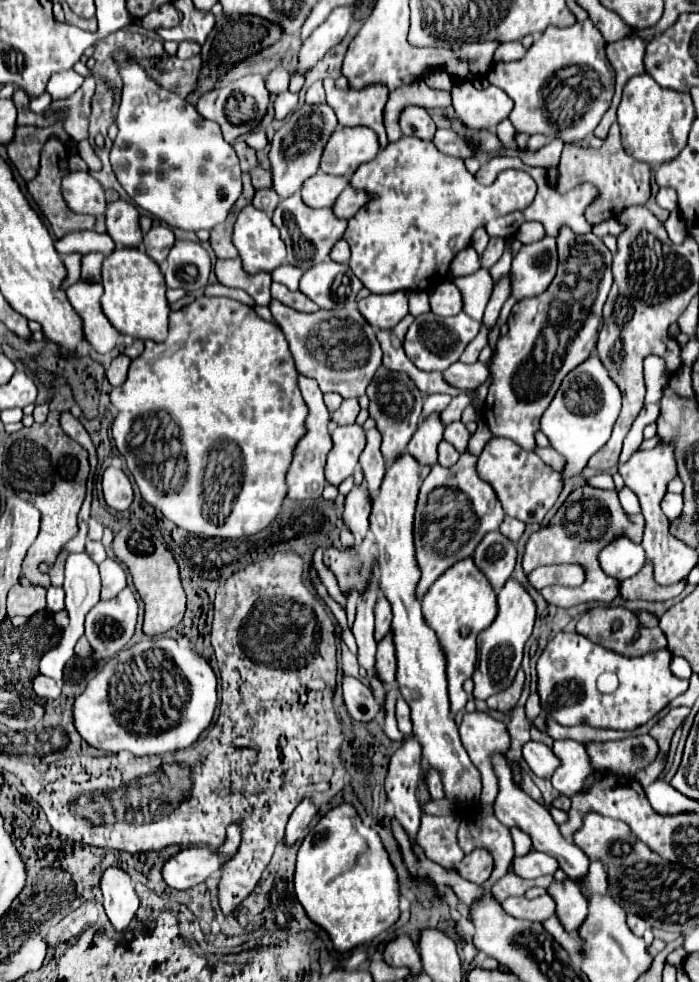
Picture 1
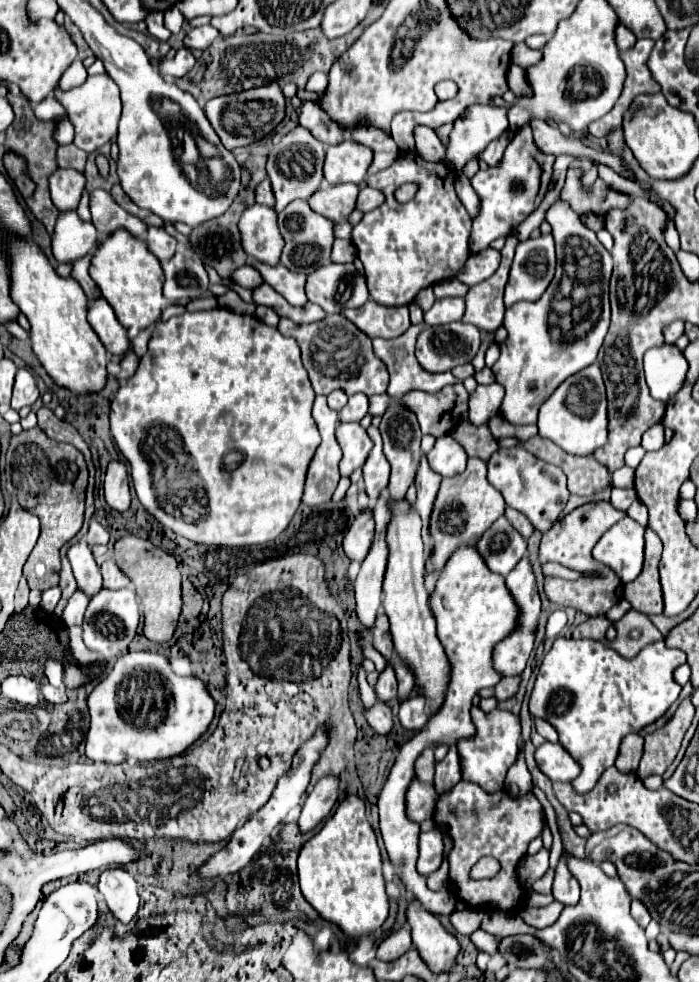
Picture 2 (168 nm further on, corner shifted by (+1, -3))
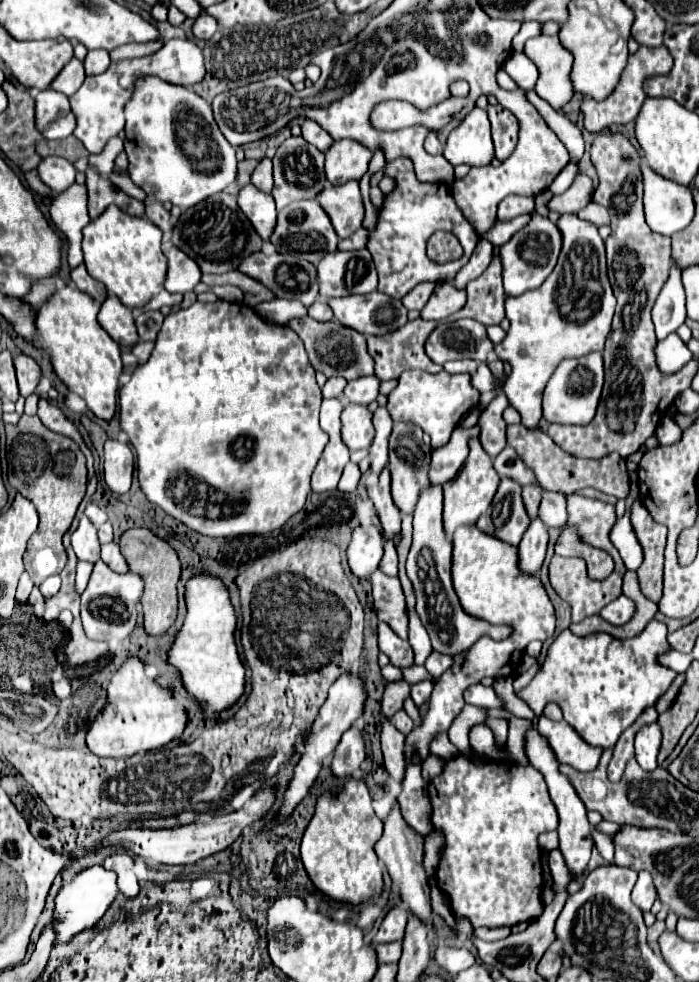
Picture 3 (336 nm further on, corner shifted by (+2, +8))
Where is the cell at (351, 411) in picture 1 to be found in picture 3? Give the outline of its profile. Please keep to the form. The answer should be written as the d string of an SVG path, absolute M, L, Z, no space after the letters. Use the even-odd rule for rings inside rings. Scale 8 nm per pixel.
M361 377L351 383L347 383L343 395L349 403L359 403L359 405L369 405L371 401L377 399L379 393L379 379L377 377Z

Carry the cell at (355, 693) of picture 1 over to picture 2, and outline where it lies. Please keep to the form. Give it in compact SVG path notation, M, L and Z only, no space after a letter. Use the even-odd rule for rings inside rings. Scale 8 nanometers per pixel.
M376 702L374 708L364 712L368 724L378 732L378 734L390 734L394 728L394 714L390 710L390 706L386 706L384 702Z

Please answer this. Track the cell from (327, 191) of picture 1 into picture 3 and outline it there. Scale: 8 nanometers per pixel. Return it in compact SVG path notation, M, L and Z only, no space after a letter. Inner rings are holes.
M347 181L343 185L327 185L319 197L319 205L331 217L331 223L339 235L345 239L361 229L363 221L363 201L357 181Z

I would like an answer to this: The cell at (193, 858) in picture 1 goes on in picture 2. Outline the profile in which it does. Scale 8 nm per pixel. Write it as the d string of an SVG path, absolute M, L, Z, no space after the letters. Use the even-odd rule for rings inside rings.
M324 724L324 726L320 726L320 728L312 734L312 738L308 738L308 740L298 748L298 752L294 754L292 768L278 780L278 786L276 786L274 794L270 796L270 800L268 800L256 814L252 814L250 820L248 820L240 830L236 830L236 832L232 834L232 840L228 842L228 846L226 846L224 850L220 850L218 854L210 856L208 862L206 862L204 866L200 866L200 876L208 876L208 878L220 876L220 874L228 876L228 874L234 874L234 872L242 870L244 866L248 866L248 864L254 860L254 856L260 852L262 844L272 836L274 830L278 830L278 828L284 824L286 816L288 816L294 808L300 808L300 806L304 804L304 800L306 800L306 788L308 788L308 784L310 784L310 778L312 778L312 768L314 768L314 764L320 760L320 754L326 750L328 744L330 744L330 726Z

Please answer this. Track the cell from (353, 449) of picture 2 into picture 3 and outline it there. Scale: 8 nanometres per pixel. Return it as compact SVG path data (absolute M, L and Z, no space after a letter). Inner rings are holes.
M349 403L341 413L341 437L349 451L367 449L373 441L373 423L371 413L365 405Z

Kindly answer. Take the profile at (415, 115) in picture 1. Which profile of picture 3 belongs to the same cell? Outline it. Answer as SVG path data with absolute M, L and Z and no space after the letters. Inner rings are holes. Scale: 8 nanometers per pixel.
M429 133L429 135L427 135L427 139L425 139L425 151L431 153L431 155L443 153L443 145L441 145L441 141L437 139L437 133Z

